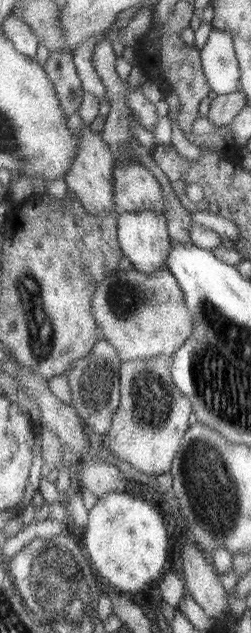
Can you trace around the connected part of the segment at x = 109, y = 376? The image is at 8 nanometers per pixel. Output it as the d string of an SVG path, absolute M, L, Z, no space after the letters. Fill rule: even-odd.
M103 338L97 341L87 358L80 358L74 367L65 373L71 390L71 404L77 414L83 418L85 427L95 439L99 436L105 437L112 427L114 414L120 407L122 401L120 367L122 363L116 348Z

